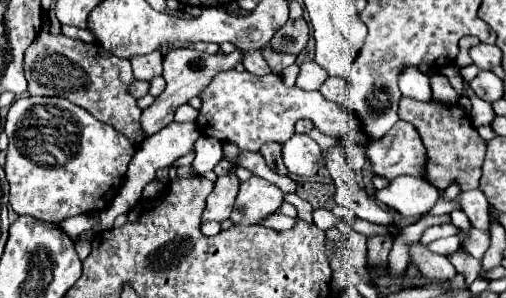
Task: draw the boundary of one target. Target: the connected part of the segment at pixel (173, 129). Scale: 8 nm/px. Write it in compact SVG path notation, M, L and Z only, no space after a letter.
M170 123L166 125L162 131L146 137L142 141L142 145L138 147L134 159L130 161L128 165L128 171L126 171L126 177L124 177L124 185L122 189L118 191L118 195L114 197L114 201L110 203L108 209L104 209L100 213L100 229L106 231L106 229L112 229L112 223L114 219L120 215L120 213L128 213L140 199L140 193L144 189L146 183L150 183L154 179L154 173L162 167L170 167L176 159L188 155L188 153L194 153L194 141L200 137L200 131L198 131L198 125L196 123Z

